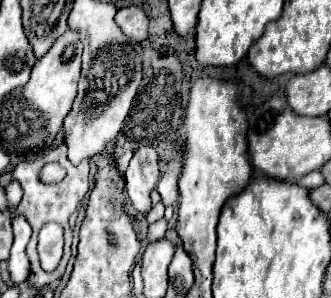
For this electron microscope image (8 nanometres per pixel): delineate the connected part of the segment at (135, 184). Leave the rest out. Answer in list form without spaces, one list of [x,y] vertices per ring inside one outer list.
[[[140,146],[132,156],[128,170],[124,172],[130,202],[142,216],[152,210],[150,192],[156,188],[160,172],[162,170],[158,166],[158,154],[152,146]]]

